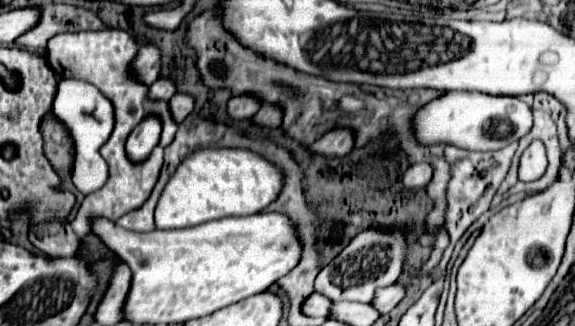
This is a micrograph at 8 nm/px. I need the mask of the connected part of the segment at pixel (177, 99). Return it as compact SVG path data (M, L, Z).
M176 92L170 98L170 108L172 108L172 116L176 122L182 122L194 108L194 96L186 94L186 92Z

